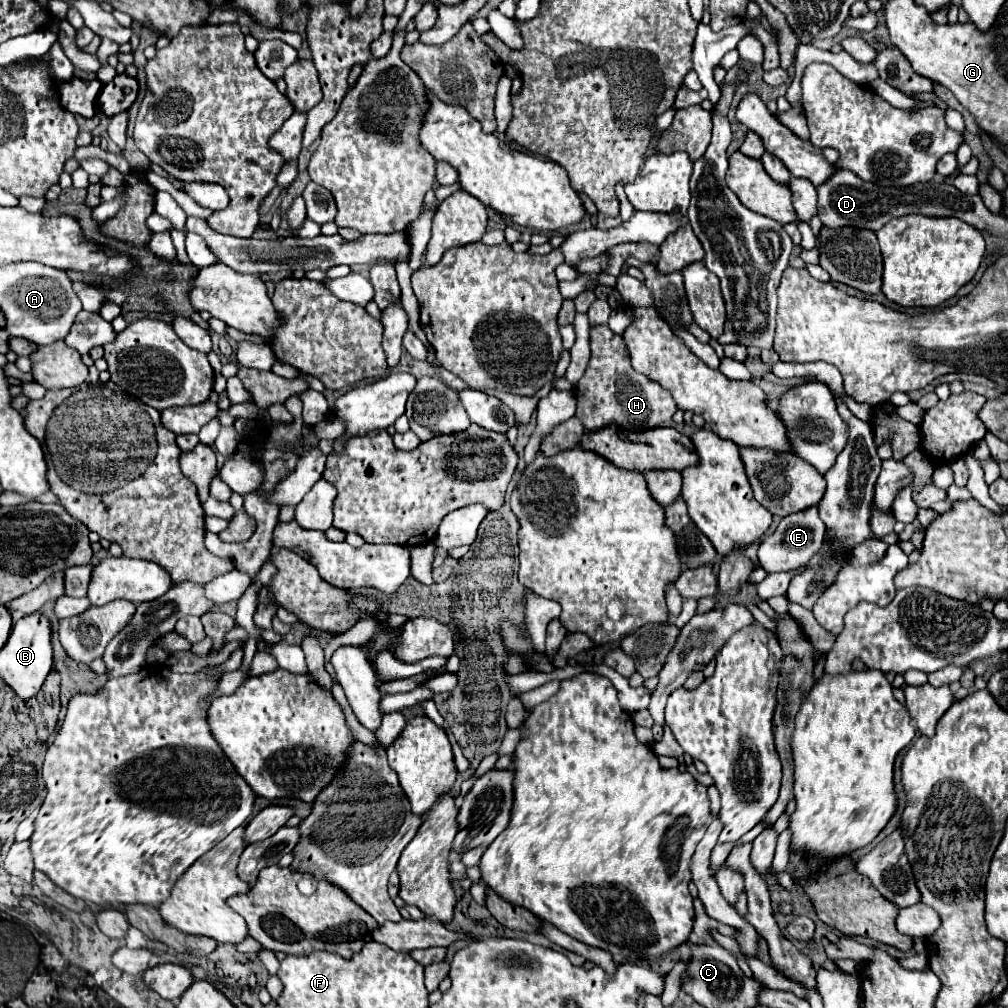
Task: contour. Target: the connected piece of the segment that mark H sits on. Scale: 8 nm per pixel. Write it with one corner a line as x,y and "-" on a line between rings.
607,325
591,329
591,361
585,375
579,379
577,397
577,417
587,431
603,429
605,425
617,425
629,433
649,431
671,421
677,405
659,383
631,369
627,347
621,335
615,335

